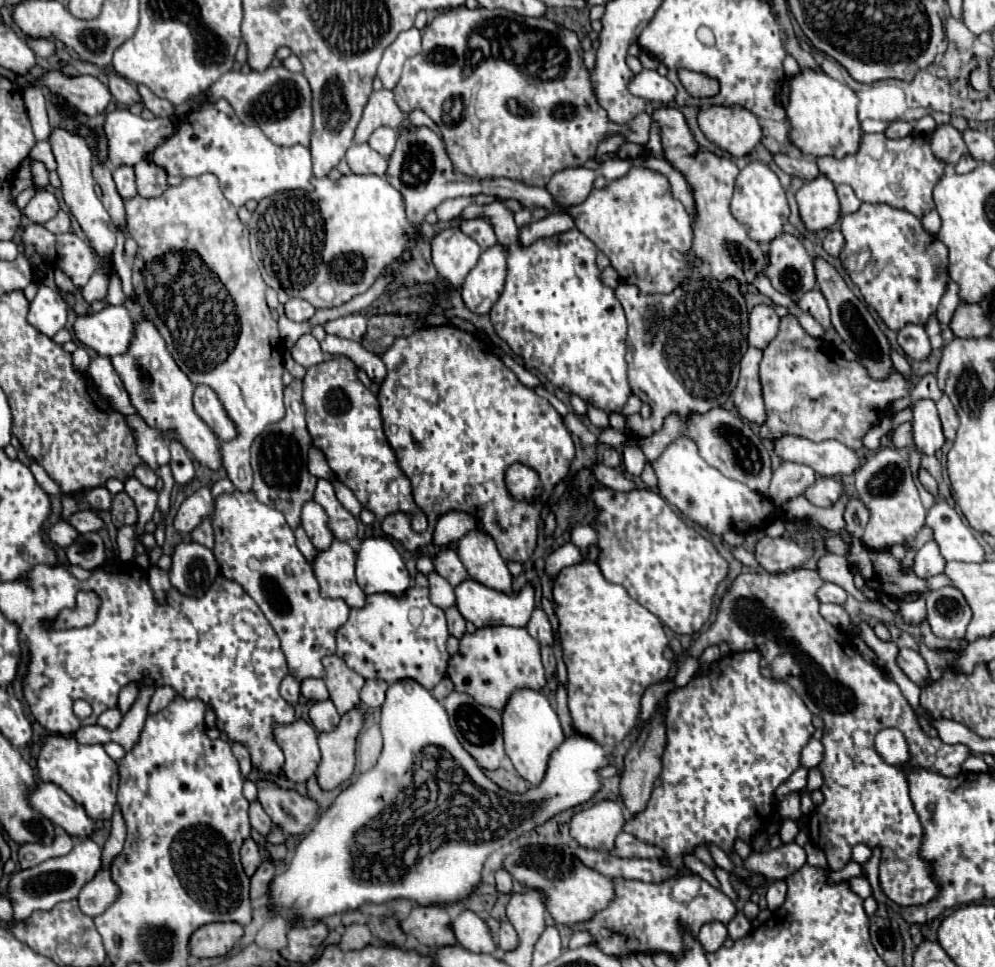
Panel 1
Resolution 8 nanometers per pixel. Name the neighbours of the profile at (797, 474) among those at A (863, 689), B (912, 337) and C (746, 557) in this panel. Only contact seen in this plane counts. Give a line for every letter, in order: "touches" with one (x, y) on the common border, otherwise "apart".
A: apart
B: apart
C: apart

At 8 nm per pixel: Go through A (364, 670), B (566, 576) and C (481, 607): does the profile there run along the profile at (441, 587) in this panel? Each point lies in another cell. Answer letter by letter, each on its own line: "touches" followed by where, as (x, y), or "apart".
A: touches (429, 595)
B: apart
C: touches (454, 595)

